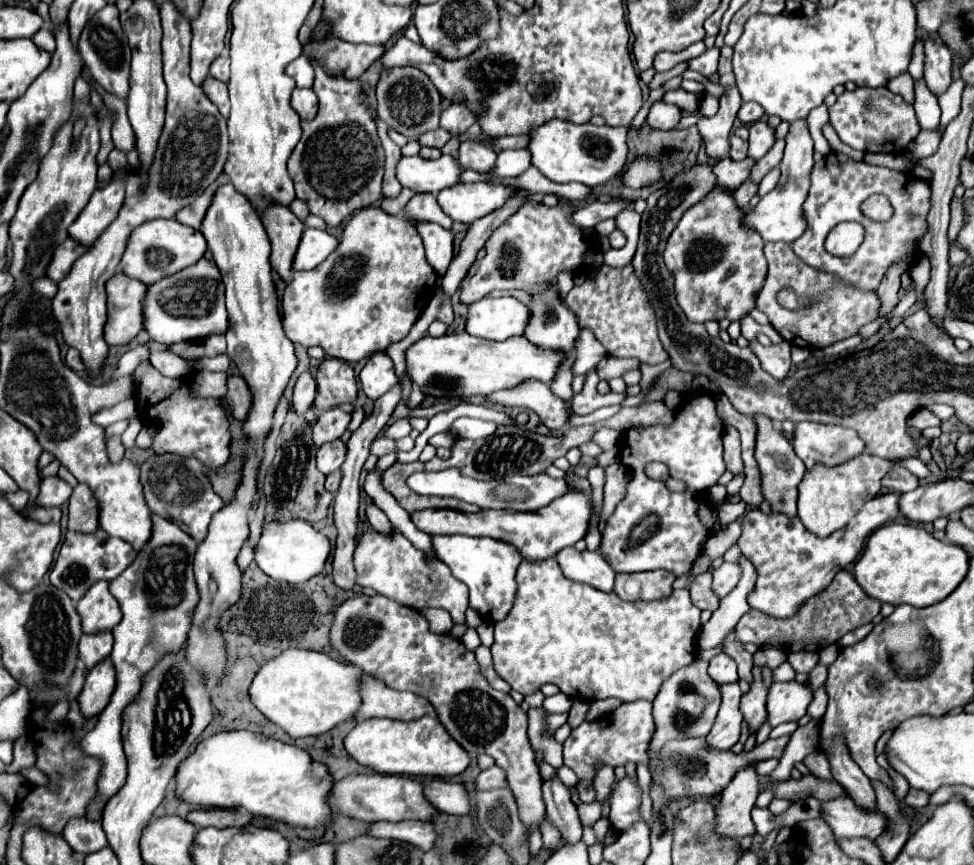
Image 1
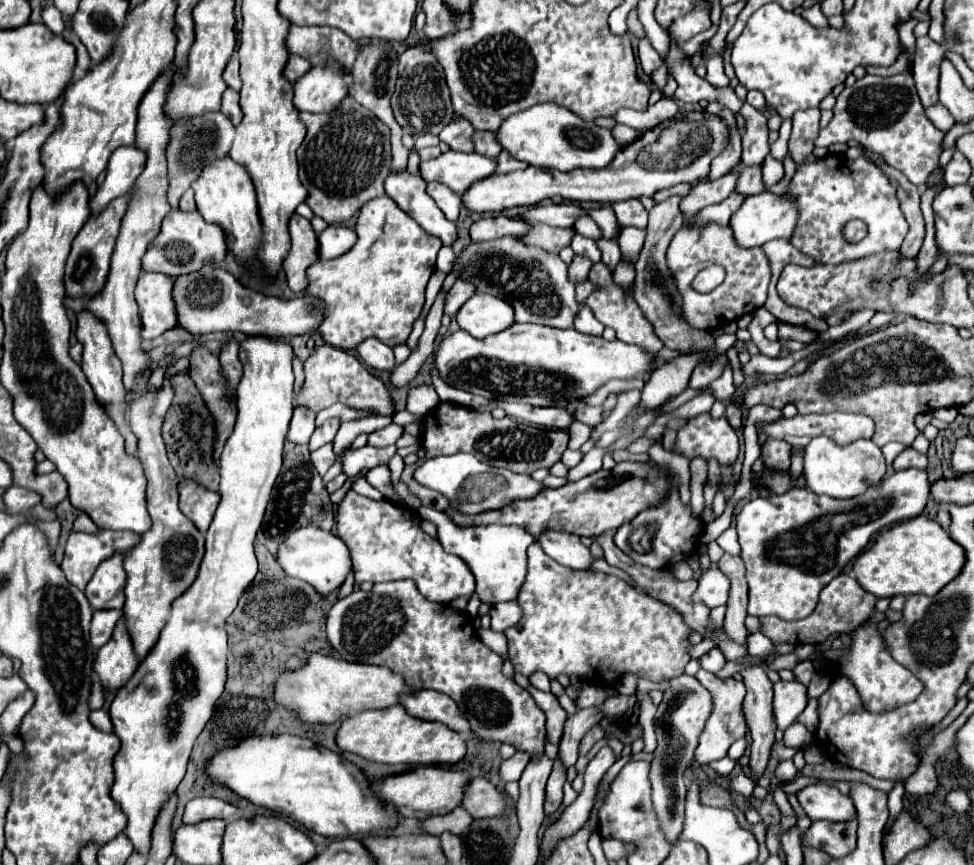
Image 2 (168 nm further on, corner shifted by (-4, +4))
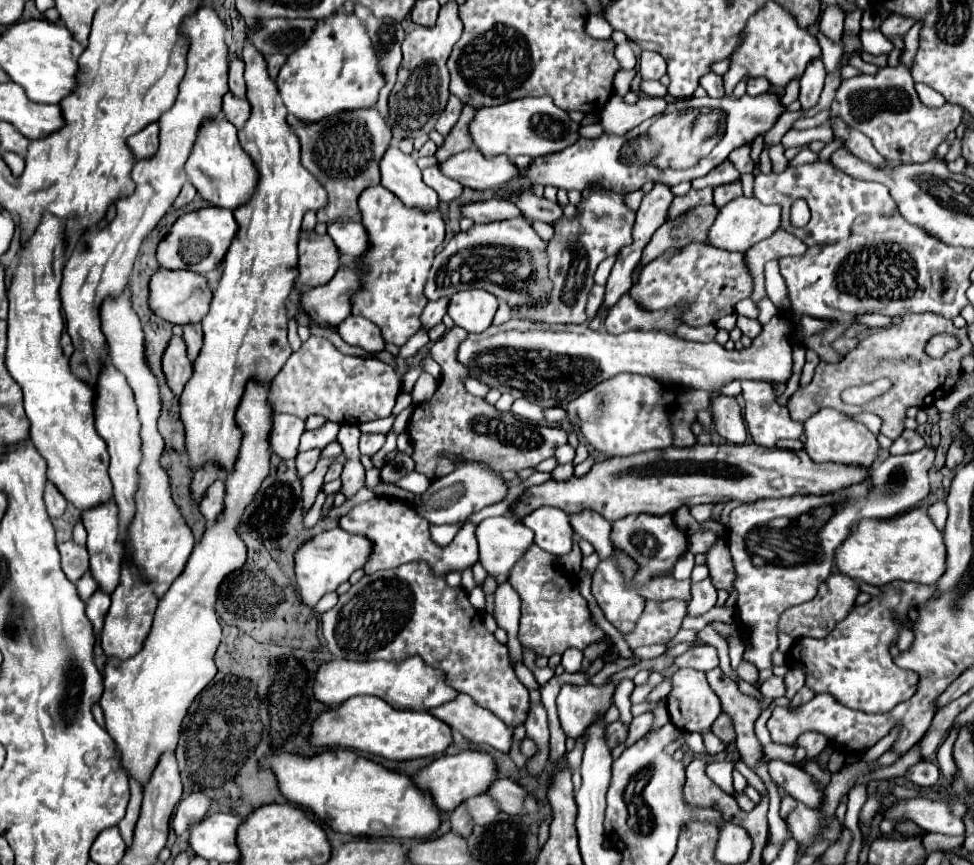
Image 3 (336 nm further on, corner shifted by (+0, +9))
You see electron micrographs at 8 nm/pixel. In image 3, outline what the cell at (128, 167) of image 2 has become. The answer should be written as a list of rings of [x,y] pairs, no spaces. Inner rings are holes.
[[[152,122],[128,140],[128,144],[138,160],[148,158],[158,150],[158,134],[160,134],[160,126],[158,126],[158,122]]]

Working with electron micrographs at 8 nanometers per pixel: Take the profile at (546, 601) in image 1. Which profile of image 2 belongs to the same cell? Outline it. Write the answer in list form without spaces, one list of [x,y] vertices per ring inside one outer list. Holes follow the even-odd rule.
[[[538,543],[528,547],[528,573],[518,595],[522,607],[522,619],[504,631],[508,639],[508,657],[516,673],[530,677],[536,671],[546,673],[550,679],[558,675],[576,675],[590,685],[612,685],[620,675],[638,675],[660,683],[684,673],[690,661],[690,625],[670,605],[652,599],[646,593],[636,591],[618,577],[596,573],[596,571],[574,571],[562,567],[550,559]]]

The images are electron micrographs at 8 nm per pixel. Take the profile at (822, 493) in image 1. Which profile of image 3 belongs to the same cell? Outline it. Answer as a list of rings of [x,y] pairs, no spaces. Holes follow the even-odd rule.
[[[822,408],[804,422],[806,446],[804,450],[814,462],[842,462],[842,464],[860,464],[872,466],[878,458],[878,440],[876,436],[858,420],[850,418],[832,408]]]

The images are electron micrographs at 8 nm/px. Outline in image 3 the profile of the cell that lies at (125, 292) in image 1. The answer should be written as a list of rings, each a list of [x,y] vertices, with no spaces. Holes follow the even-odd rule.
[[[158,270],[150,280],[150,306],[160,318],[166,318],[172,324],[192,324],[200,322],[210,308],[212,288],[208,280],[192,270]]]

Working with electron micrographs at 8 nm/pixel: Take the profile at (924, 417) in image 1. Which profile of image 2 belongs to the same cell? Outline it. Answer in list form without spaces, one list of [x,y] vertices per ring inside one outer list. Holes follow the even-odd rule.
[[[944,407],[944,409],[936,409],[932,411],[932,417],[940,419],[940,421],[946,421],[946,423],[952,423],[958,415],[958,409],[956,407]]]

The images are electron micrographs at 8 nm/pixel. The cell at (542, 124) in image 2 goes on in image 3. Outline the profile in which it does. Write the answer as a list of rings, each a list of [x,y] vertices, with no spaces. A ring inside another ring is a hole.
[[[520,98],[498,106],[478,108],[470,122],[470,138],[486,158],[498,154],[506,154],[510,158],[528,154],[532,158],[538,158],[572,146],[580,138],[578,128],[580,124],[572,122],[564,110],[550,102],[550,98]]]

